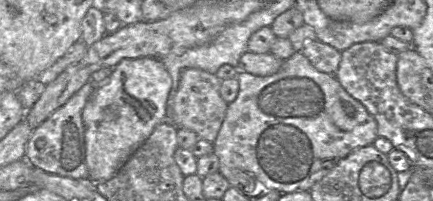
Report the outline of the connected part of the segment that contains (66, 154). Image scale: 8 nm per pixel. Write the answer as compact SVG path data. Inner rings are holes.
M91 81L87 82L66 104L54 111L38 128L33 130L25 152L25 159L30 165L48 173L73 179L89 177L82 112L95 88ZM41 138L45 140L45 146L43 149L37 149L36 141Z

